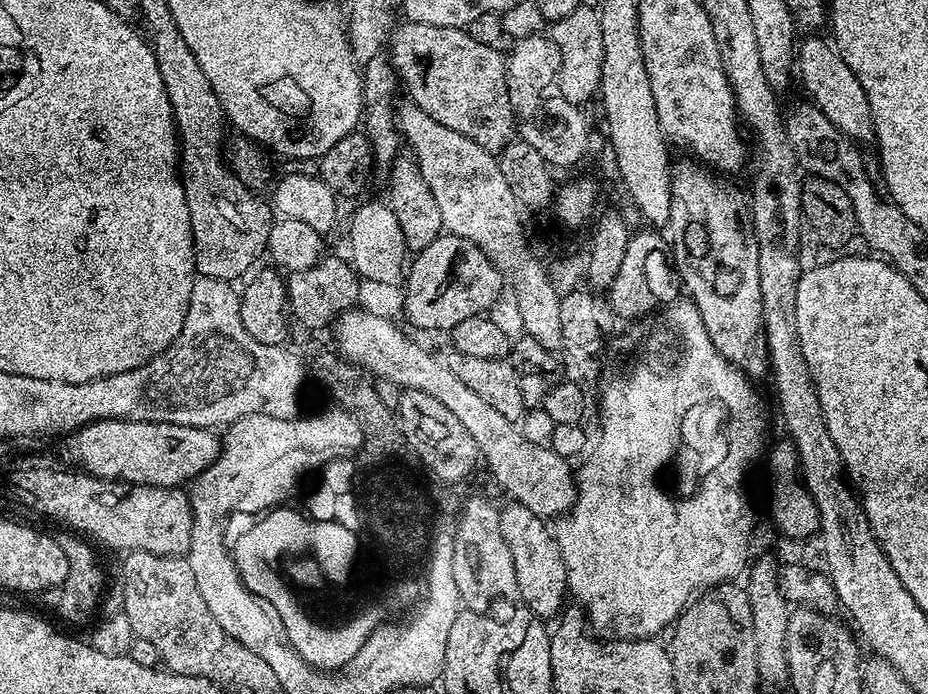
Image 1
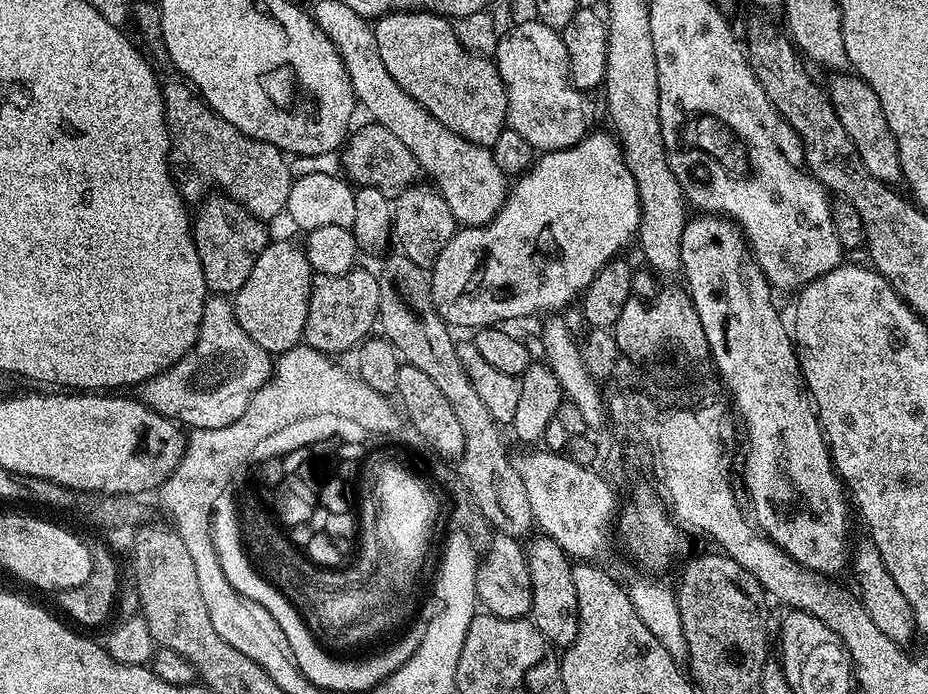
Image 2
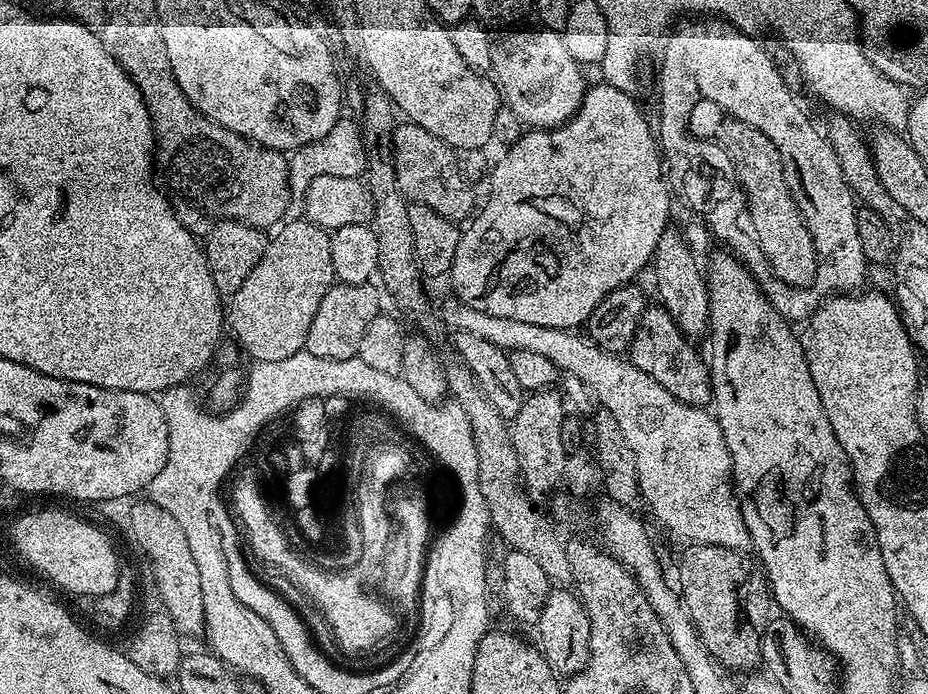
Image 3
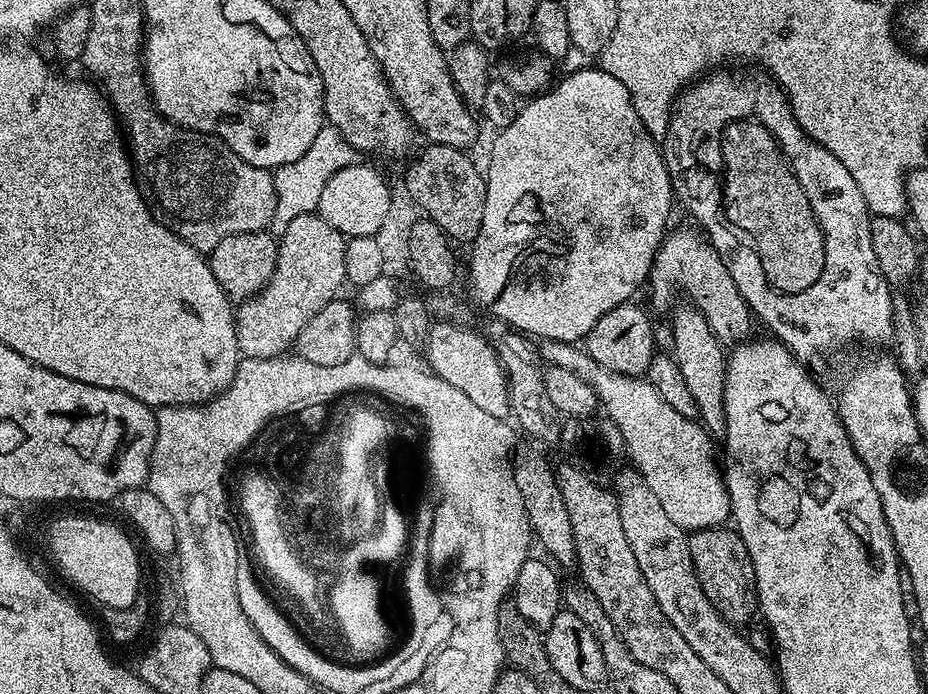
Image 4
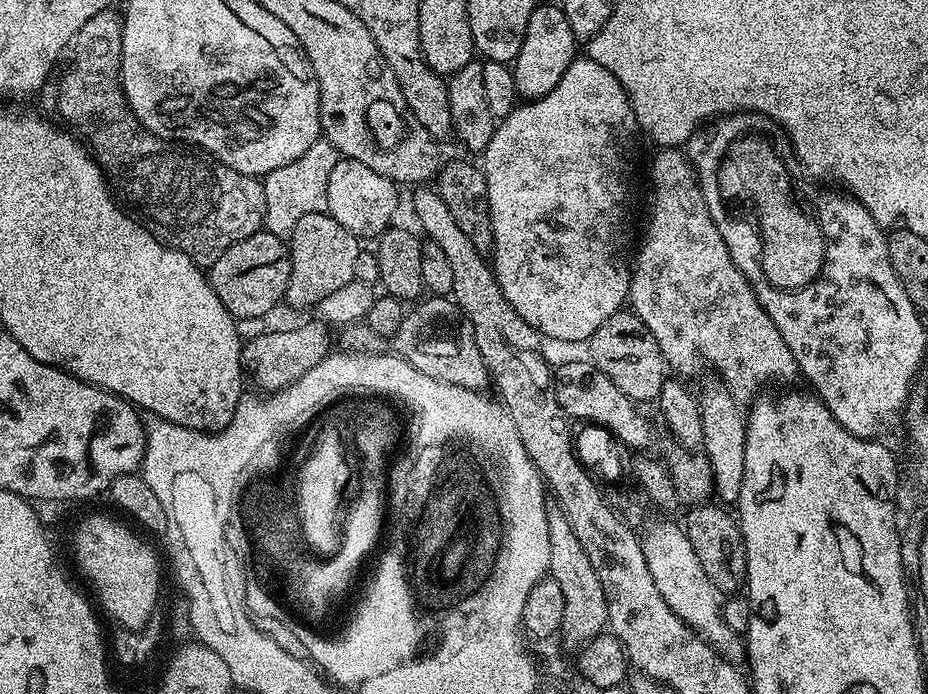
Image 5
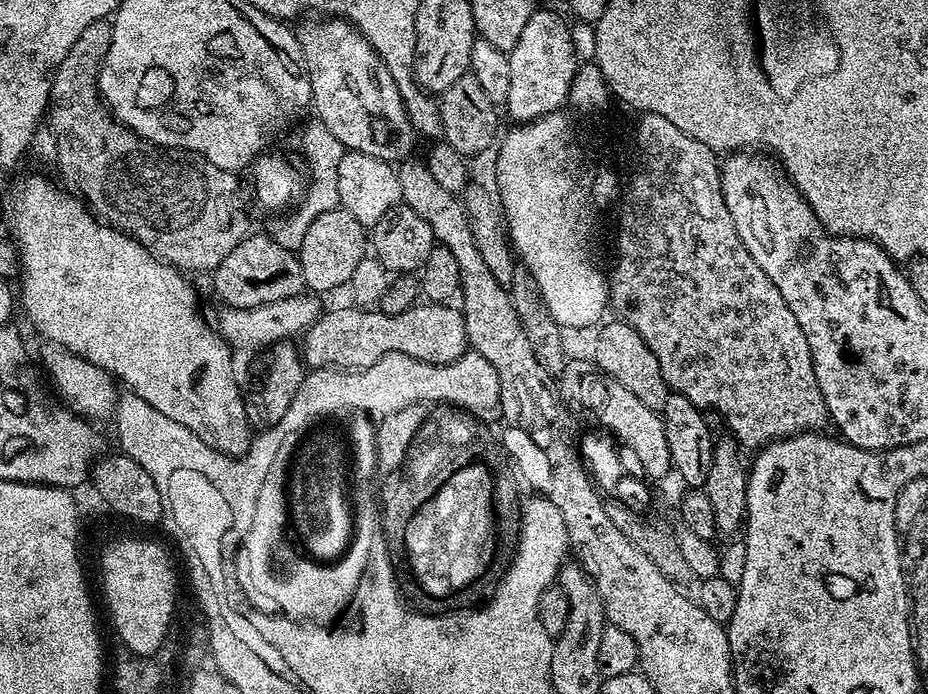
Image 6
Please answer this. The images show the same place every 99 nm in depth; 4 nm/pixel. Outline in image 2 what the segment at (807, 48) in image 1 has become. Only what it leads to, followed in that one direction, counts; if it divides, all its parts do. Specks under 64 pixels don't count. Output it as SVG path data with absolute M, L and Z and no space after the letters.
M840 72L833 76L836 77L827 84L826 91L842 127L846 129L855 149L858 150L858 156L862 158L862 164L866 166L866 170L870 170L870 174L874 174L874 178L878 178L884 184L899 185L904 179L904 171L898 154L897 139L890 130L878 94L875 94L866 81L853 73Z

